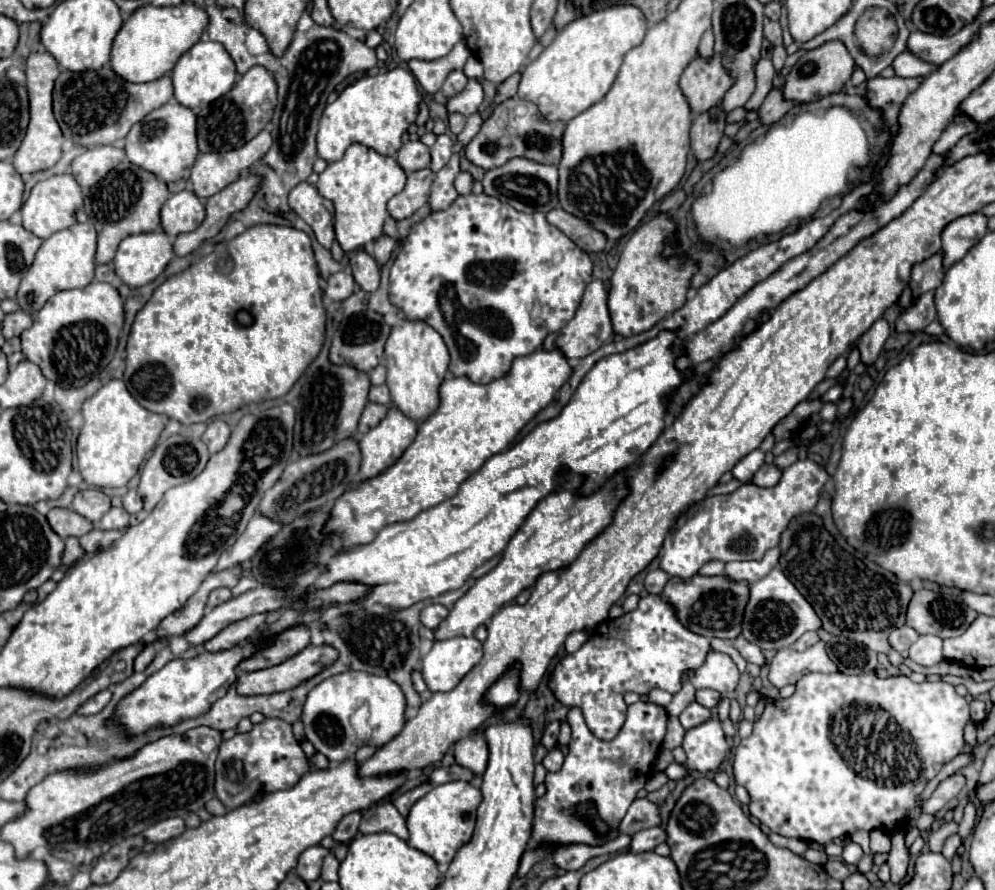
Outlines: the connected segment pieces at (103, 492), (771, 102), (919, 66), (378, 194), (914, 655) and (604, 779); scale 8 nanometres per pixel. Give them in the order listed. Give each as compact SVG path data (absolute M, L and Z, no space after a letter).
M118 486L118 488L92 488L78 492L72 502L72 510L76 510L80 516L90 520L94 526L98 526L104 512L110 510L112 504L111 494L127 494L129 486Z
M774 88L774 90L770 90L770 94L768 94L766 100L762 102L762 106L758 108L760 120L762 120L764 124L774 124L774 122L778 122L784 114L788 114L794 106L796 106L794 100L784 98L782 90L780 90L780 88Z
M902 52L894 62L892 62L892 68L896 72L896 76L904 76L904 78L924 78L928 76L930 72L936 70L934 64L930 62L924 62L920 60L918 56L910 54L910 52Z
M352 144L338 162L328 164L328 168L320 174L316 190L334 204L334 232L344 252L358 250L382 236L382 224L388 216L386 202L396 196L404 184L406 174L394 158L382 156L362 144Z
M920 636L910 646L910 660L914 660L920 666L934 666L942 660L942 638L940 636Z
M636 702L632 706L628 706L628 714L626 714L626 722L620 728L620 732L616 734L614 740L604 742L594 738L594 734L588 730L582 710L580 708L572 708L568 712L568 722L572 726L572 740L568 744L568 756L562 764L562 768L556 774L546 774L546 794L542 798L538 798L536 810L534 810L534 828L532 828L532 836L536 842L540 844L600 844L606 838L600 838L586 822L578 820L574 816L574 804L582 802L582 800L594 800L598 814L602 816L602 820L606 820L608 826L616 828L622 820L622 816L626 814L628 806L632 804L632 800L636 798L638 790L644 788L646 780L650 778L650 768L652 768L652 760L656 758L656 754L660 752L660 744L662 738L666 734L666 720L668 714L662 706L652 704L652 702Z

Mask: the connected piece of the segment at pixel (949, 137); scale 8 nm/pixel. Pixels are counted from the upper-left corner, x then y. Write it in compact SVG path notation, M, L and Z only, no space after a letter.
M956 114L952 124L942 132L942 136L936 140L936 144L932 146L934 154L946 154L966 132L972 132L976 128L976 124L972 120L968 120L962 114Z

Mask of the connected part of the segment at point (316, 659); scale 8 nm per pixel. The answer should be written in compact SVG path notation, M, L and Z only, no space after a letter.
M310 644L282 664L240 674L236 680L236 692L240 696L258 696L296 688L300 682L316 676L322 672L322 668L330 666L336 658L338 652L334 652L334 648Z

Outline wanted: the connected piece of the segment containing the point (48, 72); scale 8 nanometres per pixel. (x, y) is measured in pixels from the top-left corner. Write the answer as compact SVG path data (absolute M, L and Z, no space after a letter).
M36 52L36 54L28 56L28 60L26 60L26 76L28 76L26 88L28 88L28 96L30 96L30 124L28 124L26 136L24 136L18 152L12 158L12 166L16 168L18 174L48 170L60 160L64 136L62 136L58 122L54 120L54 114L52 114L52 88L54 88L54 80L58 78L58 74L60 74L60 70L58 70L58 64L52 54Z

